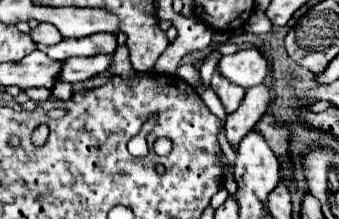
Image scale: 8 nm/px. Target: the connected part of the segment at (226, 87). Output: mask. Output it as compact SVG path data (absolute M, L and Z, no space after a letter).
M215 68L215 74L211 78L211 88L217 92L217 96L221 98L223 106L229 114L237 110L237 106L241 104L241 100L245 96L245 88L235 86L233 82L227 82L227 78L223 78L223 74L219 74L217 68Z

